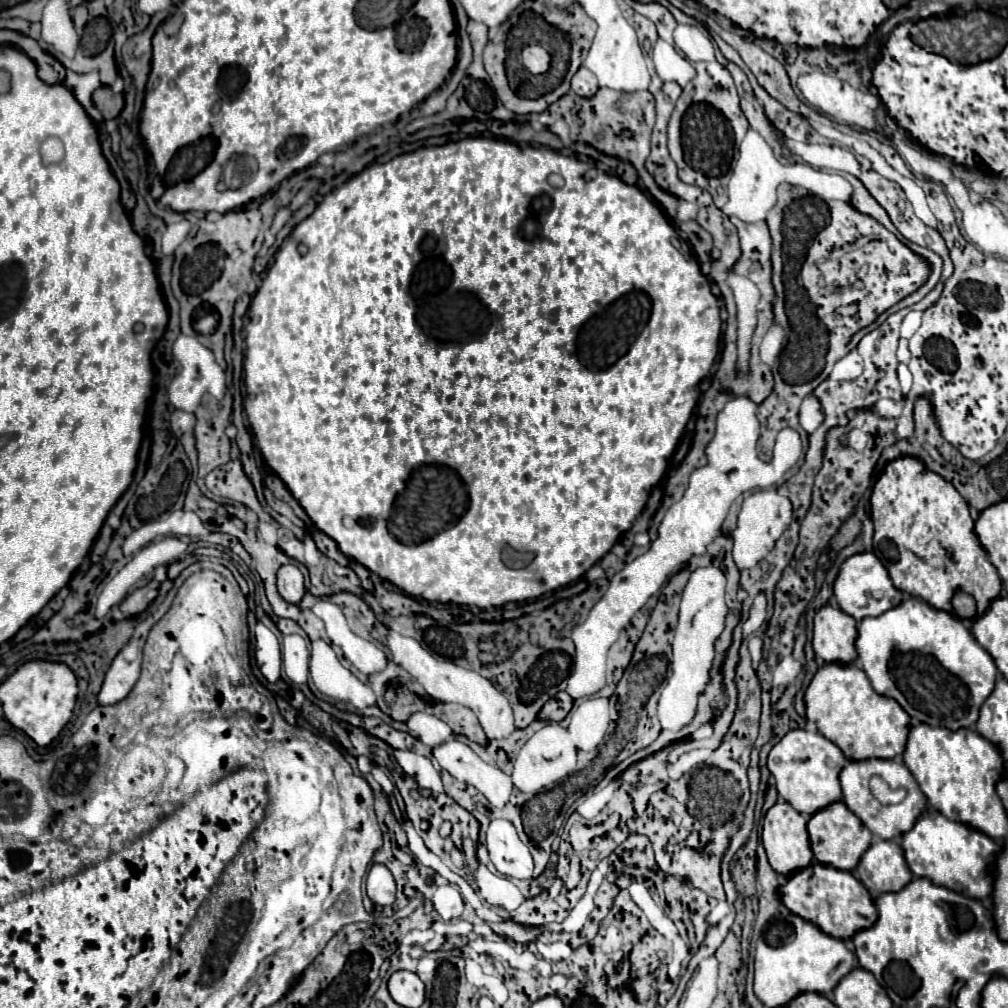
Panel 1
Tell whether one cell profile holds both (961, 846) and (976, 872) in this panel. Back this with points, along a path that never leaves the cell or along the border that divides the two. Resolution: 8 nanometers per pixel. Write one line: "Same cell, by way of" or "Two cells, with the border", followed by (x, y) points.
Same cell, by way of (968, 859)

